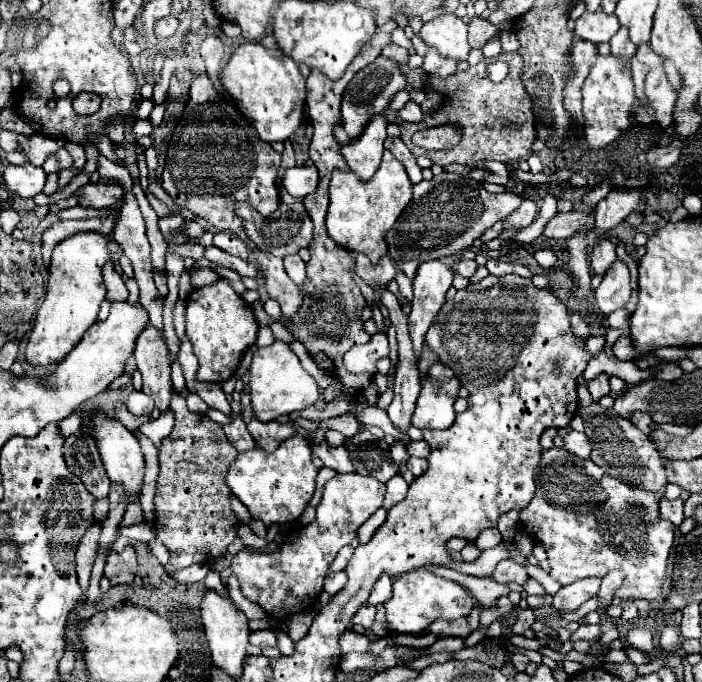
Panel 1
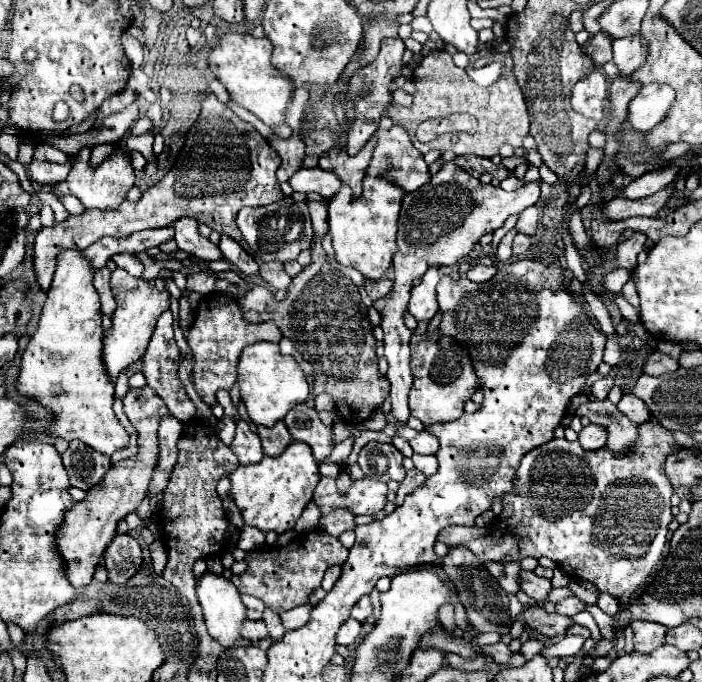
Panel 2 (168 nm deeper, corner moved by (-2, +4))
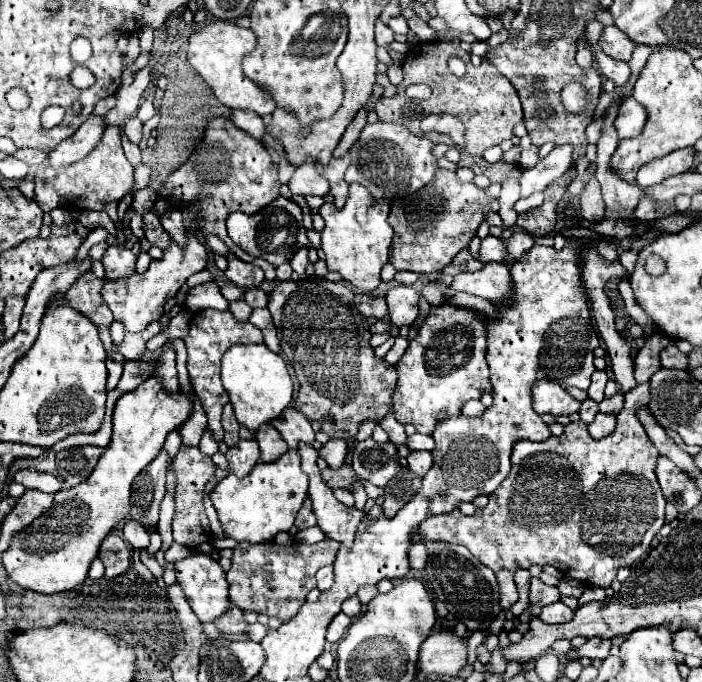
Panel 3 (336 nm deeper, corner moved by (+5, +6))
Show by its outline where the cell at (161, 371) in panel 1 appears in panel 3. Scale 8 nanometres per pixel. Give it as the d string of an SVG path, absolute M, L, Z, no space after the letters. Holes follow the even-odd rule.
M162 451L148 467L140 471L140 475L132 483L128 519L140 523L146 531L156 529L158 525L158 509L166 489L166 461L168 455Z

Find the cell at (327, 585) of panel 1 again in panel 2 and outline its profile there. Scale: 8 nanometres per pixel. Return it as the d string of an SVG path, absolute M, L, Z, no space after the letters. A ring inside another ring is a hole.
M339 565L329 567L323 577L321 587L325 589L325 591L330 591L331 587L333 587L333 583L339 579L339 575L341 575L341 567L339 567Z

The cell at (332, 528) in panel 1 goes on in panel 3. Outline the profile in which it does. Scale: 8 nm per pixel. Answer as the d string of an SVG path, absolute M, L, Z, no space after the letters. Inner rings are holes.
M324 539L314 545L306 545L306 543L292 543L292 545L238 543L234 547L232 567L226 573L226 579L230 583L228 599L232 605L236 605L242 611L264 613L268 617L278 617L282 621L288 621L304 605L306 595L316 587L316 579L314 579L316 571L324 565L334 563L338 547L340 547L340 543L336 543L332 539Z

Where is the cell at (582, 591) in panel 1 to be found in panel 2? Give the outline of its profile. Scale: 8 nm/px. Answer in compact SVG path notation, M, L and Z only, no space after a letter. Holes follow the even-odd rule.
M571 595L571 597L565 597L565 599L561 599L557 605L555 605L555 611L557 613L561 613L561 615L575 615L575 613L581 613L581 611L585 611L587 609L587 605L579 599L579 597L575 597L575 595Z

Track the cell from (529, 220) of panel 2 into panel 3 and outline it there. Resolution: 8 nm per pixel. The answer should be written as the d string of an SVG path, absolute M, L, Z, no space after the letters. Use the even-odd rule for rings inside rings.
M518 231L514 235L510 235L510 239L506 241L506 251L508 251L508 257L512 261L522 261L522 257L534 247L534 237L524 233L524 231Z

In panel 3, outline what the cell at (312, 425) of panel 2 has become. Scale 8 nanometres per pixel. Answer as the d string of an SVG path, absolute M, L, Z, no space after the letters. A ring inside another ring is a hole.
M288 407L284 413L280 413L280 417L272 421L272 425L280 431L280 435L284 437L290 449L296 449L298 443L314 441L312 423L304 417L304 413L296 411L294 407Z

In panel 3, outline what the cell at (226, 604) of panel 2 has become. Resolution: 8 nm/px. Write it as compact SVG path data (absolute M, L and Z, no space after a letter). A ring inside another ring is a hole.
M196 553L190 555L186 559L174 561L174 571L176 571L176 581L182 587L192 611L198 615L200 621L214 621L220 615L224 615L224 611L230 607L228 603L228 581L226 581L226 573L220 567L220 563L216 559L212 559L206 553Z

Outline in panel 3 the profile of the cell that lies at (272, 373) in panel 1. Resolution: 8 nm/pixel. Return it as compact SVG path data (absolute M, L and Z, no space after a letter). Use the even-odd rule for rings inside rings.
M232 345L222 357L222 385L234 407L234 415L248 431L276 419L292 401L292 379L284 359L262 345Z

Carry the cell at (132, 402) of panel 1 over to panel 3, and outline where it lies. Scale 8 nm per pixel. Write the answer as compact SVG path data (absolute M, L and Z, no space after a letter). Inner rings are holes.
M150 377L134 391L124 393L114 407L112 439L92 475L72 489L54 493L52 507L12 537L10 547L2 555L8 577L22 589L44 595L70 591L80 585L86 579L104 537L118 521L126 519L134 477L156 459L166 435L180 429L190 413L192 397L182 389L180 395L168 395L158 377Z

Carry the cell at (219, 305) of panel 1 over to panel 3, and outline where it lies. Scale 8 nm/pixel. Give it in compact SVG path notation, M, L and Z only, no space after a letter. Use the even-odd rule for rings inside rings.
M202 309L202 311L194 313L194 317L190 321L190 333L184 339L184 343L186 343L186 351L188 351L188 375L190 375L192 387L208 415L208 429L212 433L214 441L220 443L224 437L224 431L220 425L220 415L222 415L222 407L228 403L228 395L220 381L220 359L226 353L226 349L230 349L236 343L264 343L262 331L258 327L254 327L250 321L238 321L230 309L226 309L226 311Z

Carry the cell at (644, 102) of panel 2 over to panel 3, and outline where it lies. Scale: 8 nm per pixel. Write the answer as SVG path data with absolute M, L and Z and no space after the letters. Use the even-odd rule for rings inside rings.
M628 97L624 99L624 103L618 109L618 115L614 119L614 129L618 133L620 139L632 139L638 137L644 129L646 123L646 111L644 107L640 107L640 103L636 103L636 99Z

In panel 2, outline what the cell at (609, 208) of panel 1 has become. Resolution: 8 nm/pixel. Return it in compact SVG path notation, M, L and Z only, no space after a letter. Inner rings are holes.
M667 165L667 167L657 169L657 171L647 171L645 175L641 175L639 179L635 179L633 183L629 183L623 189L623 197L627 197L627 199L649 197L649 195L661 191L665 185L669 185L675 175L677 175L675 165Z

